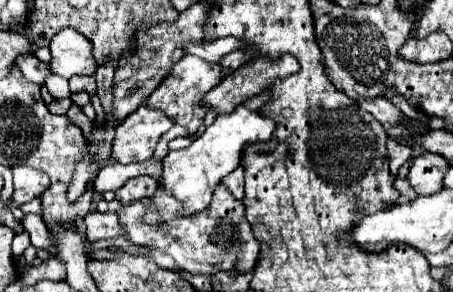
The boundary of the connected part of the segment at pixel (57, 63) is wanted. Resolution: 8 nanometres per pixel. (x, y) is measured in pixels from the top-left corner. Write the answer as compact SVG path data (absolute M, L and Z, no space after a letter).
M62 29L50 43L52 59L48 63L54 75L70 79L74 75L94 75L96 65L92 45L76 29Z

